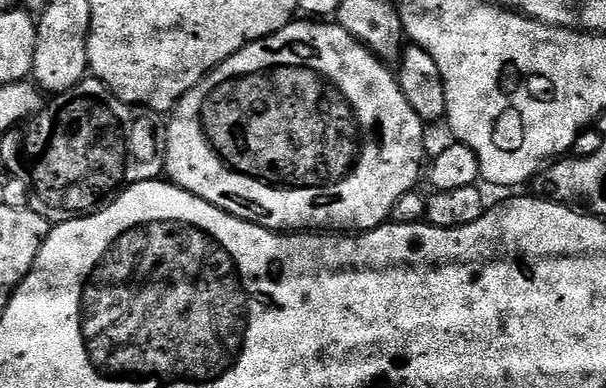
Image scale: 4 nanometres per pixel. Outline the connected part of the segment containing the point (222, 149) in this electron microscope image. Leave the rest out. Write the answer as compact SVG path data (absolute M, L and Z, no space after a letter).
M295 20L290 25L285 26L280 32L276 32L272 36L262 38L259 42L249 42L243 50L236 52L226 62L222 62L214 70L211 70L205 78L202 79L199 86L193 86L191 90L186 93L181 100L178 101L178 105L174 107L172 113L168 118L168 125L166 126L166 168L164 171L165 177L169 181L173 182L175 186L184 188L188 192L192 192L196 196L200 196L208 204L212 204L216 208L220 208L224 212L228 212L232 216L236 216L240 220L245 222L254 222L257 226L262 226L266 230L272 230L275 232L365 232L368 230L374 230L376 227L383 225L390 218L390 213L393 210L393 206L398 200L406 193L413 191L418 185L418 177L423 177L424 174L424 162L422 166L422 157L426 154L426 130L422 118L416 116L416 112L412 112L412 104L408 104L408 100L404 100L404 92L400 88L395 71L391 69L385 62L381 62L377 56L372 53L369 48L363 46L362 43L355 40L343 26L337 24L331 24L326 20Z

